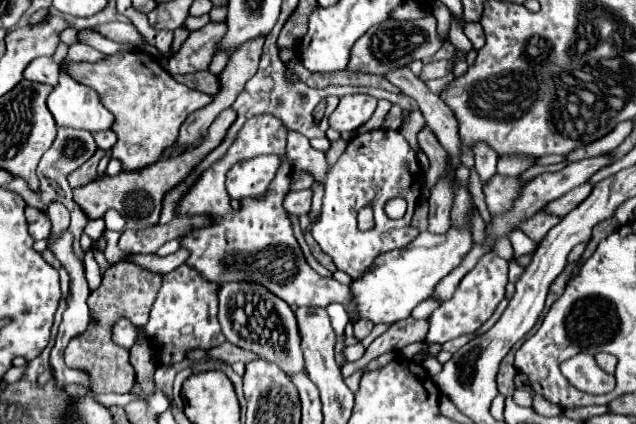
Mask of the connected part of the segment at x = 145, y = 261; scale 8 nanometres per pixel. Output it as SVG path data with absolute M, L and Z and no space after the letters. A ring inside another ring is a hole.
M177 250L175 254L167 256L167 258L159 258L157 254L147 254L147 256L141 256L141 254L127 254L125 260L153 272L153 274L165 274L169 270L175 270L179 268L185 260L187 260L187 250Z

